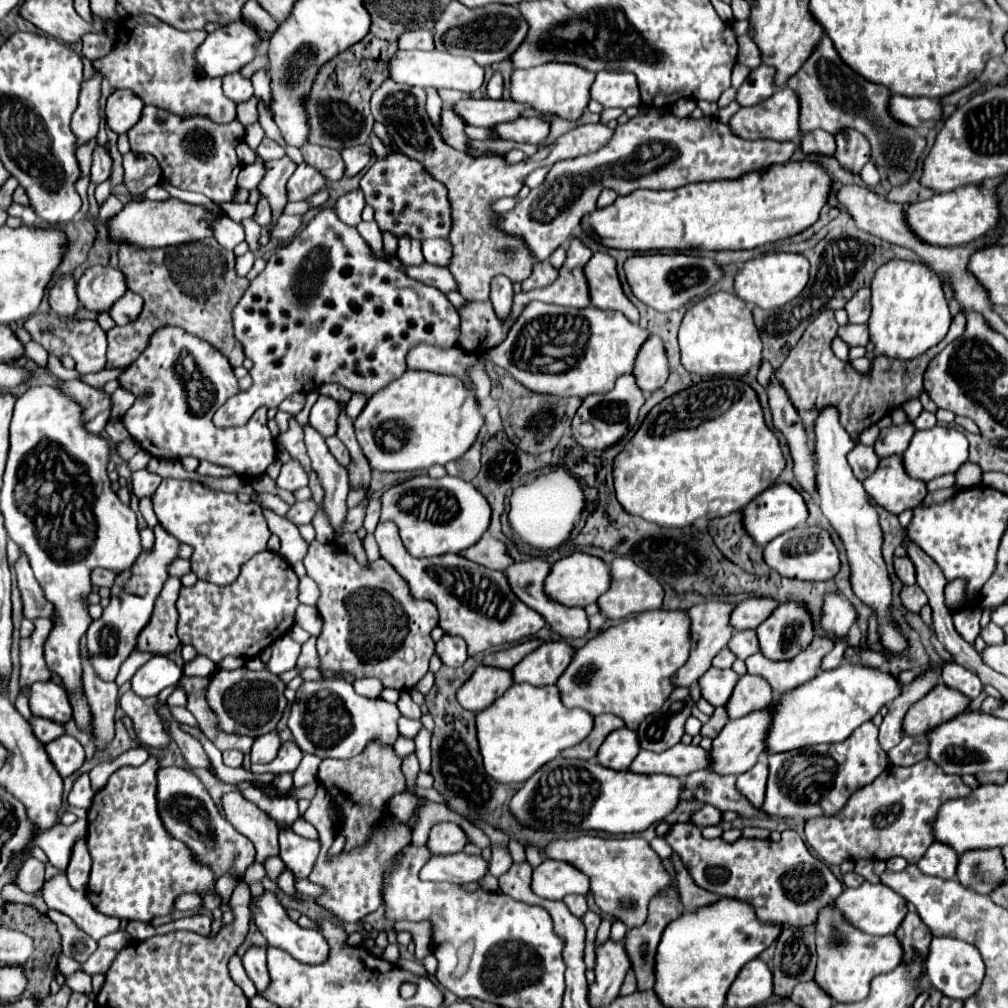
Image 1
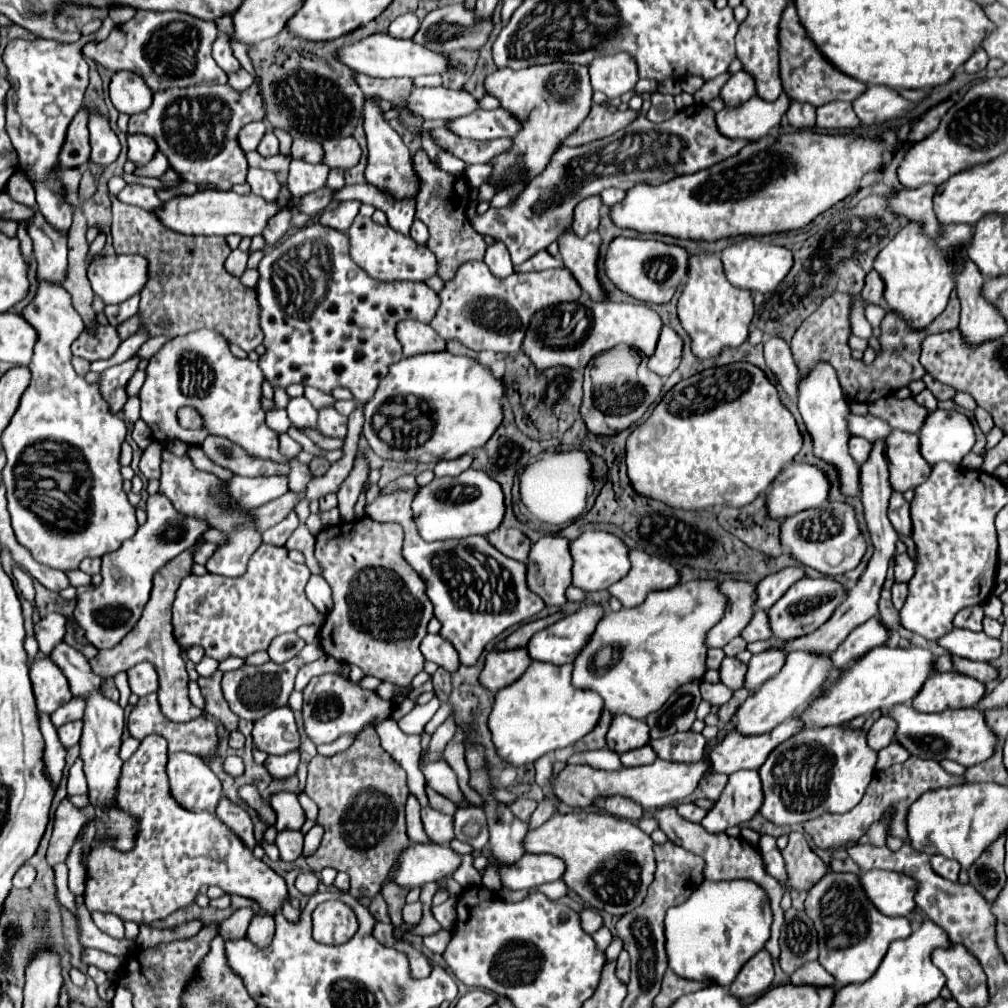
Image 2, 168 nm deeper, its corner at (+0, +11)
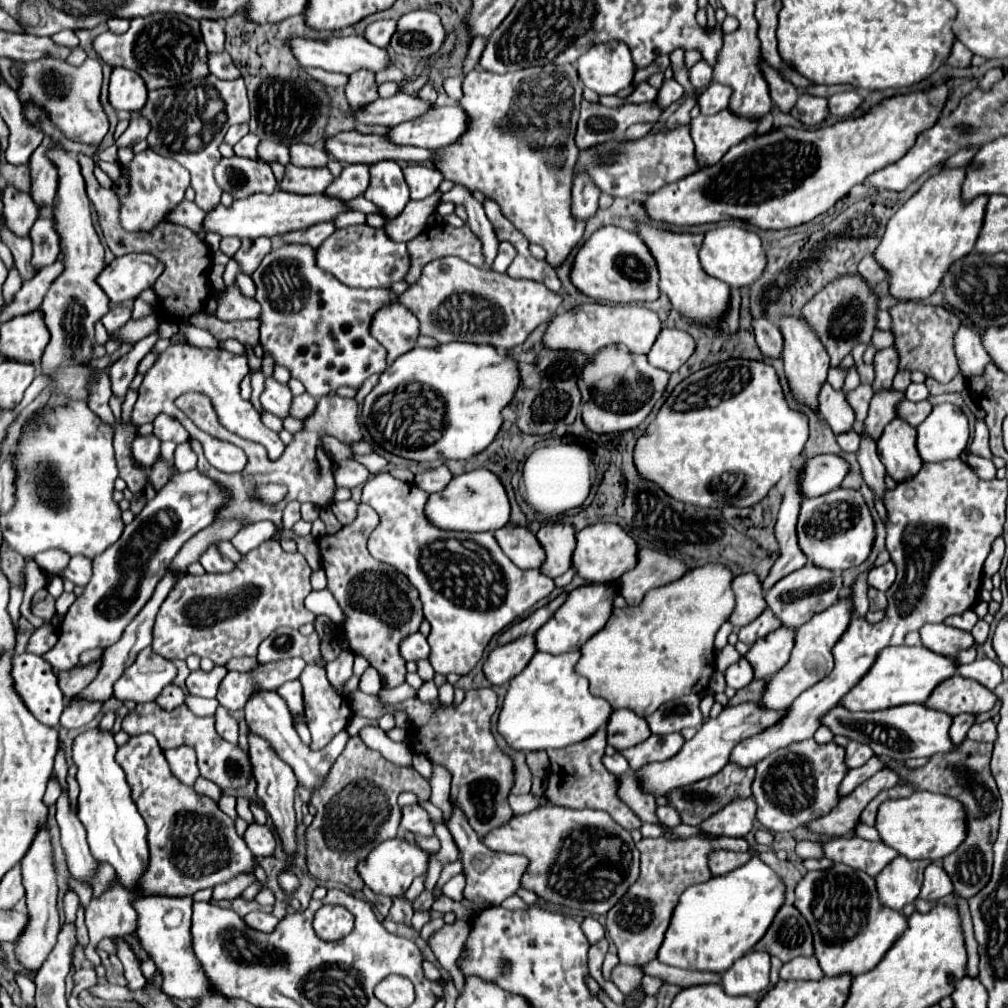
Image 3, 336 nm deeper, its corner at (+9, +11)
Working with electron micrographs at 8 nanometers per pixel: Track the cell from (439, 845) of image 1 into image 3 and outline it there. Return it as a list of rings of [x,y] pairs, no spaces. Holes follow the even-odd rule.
[[[404,806],[402,808],[402,822],[400,826],[412,834],[420,834],[420,836],[432,836],[434,834],[434,824],[428,816],[428,812],[420,806]]]

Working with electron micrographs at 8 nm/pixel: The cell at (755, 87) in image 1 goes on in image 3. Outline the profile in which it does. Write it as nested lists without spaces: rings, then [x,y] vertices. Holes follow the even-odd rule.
[[[712,84],[698,98],[700,112],[706,114],[706,116],[710,116],[710,114],[718,114],[720,110],[726,110],[728,108],[728,102],[730,102],[730,94],[732,92],[726,86]]]

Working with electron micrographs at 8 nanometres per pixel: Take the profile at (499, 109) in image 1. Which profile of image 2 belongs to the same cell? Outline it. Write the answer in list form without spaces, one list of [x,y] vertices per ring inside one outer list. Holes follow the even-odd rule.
[[[445,86],[415,88],[409,98],[409,108],[425,120],[451,120],[479,110],[479,100],[467,90],[453,90]]]

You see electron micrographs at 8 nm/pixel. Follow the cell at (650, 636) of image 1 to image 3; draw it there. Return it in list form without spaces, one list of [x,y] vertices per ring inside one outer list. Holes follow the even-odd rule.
[[[714,562],[714,564],[704,564],[704,566],[698,566],[698,568],[694,568],[694,570],[688,570],[678,582],[672,582],[672,584],[666,584],[666,586],[660,586],[660,588],[650,590],[650,592],[646,594],[644,602],[640,602],[638,606],[614,608],[612,618],[608,620],[608,624],[604,626],[604,630],[600,630],[598,634],[594,634],[594,636],[580,648],[580,650],[582,650],[582,658],[580,658],[580,662],[576,664],[576,672],[578,672],[580,676],[586,676],[586,678],[590,680],[590,692],[592,692],[594,696],[602,696],[604,700],[608,700],[614,710],[616,710],[616,708],[630,708],[630,710],[634,710],[638,716],[644,716],[644,718],[650,716],[650,714],[654,714],[654,710],[658,710],[658,706],[662,706],[664,702],[670,702],[670,700],[674,700],[674,698],[680,698],[680,696],[686,696],[686,694],[694,692],[694,686],[696,686],[696,684],[698,684],[698,694],[706,692],[706,690],[708,690],[708,682],[710,682],[710,678],[712,678],[712,674],[714,674],[714,670],[716,670],[716,664],[714,664],[714,636],[716,636],[718,628],[730,618],[730,614],[732,614],[732,610],[734,610],[734,606],[736,606],[736,598],[734,598],[732,586],[730,586],[732,578],[734,578],[734,574],[732,574],[732,570],[730,570],[728,566],[716,564],[716,562]]]

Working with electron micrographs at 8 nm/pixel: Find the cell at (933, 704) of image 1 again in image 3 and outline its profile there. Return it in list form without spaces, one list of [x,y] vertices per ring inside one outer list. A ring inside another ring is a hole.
[[[954,676],[942,682],[934,694],[926,700],[926,706],[934,710],[942,710],[950,716],[958,716],[962,712],[966,714],[980,714],[990,712],[996,704],[996,694],[984,688],[978,682],[972,682],[970,678]]]

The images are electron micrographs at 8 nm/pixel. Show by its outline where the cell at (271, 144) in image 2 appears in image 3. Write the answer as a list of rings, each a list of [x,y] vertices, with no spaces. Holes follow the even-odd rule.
[[[246,134],[246,136],[234,146],[234,152],[236,152],[238,156],[244,156],[244,158],[258,158],[258,152],[256,152],[258,142],[260,142],[258,136]]]

